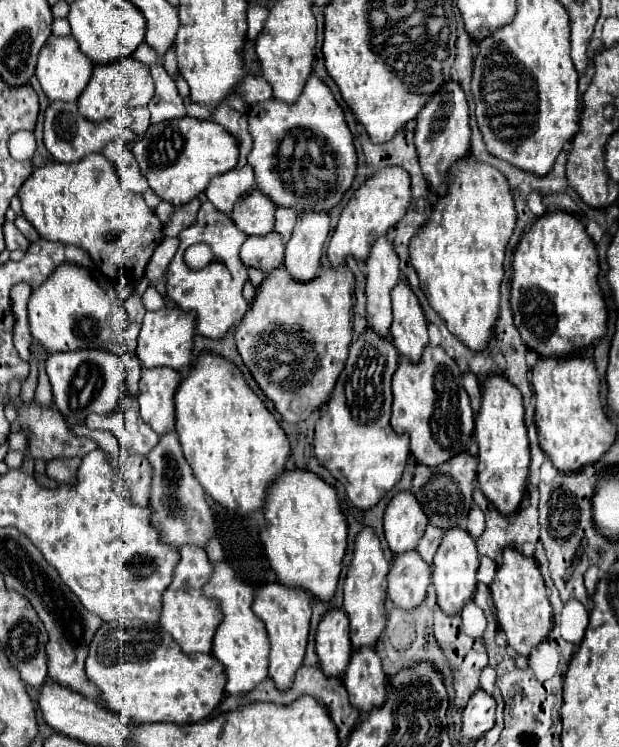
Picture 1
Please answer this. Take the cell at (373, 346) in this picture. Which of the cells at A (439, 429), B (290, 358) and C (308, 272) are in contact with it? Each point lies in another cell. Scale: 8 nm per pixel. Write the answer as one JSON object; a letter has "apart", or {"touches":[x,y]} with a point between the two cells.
{"A":{"touches":[391,409]},"B":{"touches":[340,372]},"C":"apart"}

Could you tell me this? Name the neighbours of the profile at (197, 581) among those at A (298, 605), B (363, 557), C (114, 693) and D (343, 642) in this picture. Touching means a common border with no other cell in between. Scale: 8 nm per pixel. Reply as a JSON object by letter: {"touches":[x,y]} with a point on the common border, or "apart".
{"A":"apart","B":"apart","C":{"touches":[178,644]},"D":"apart"}

